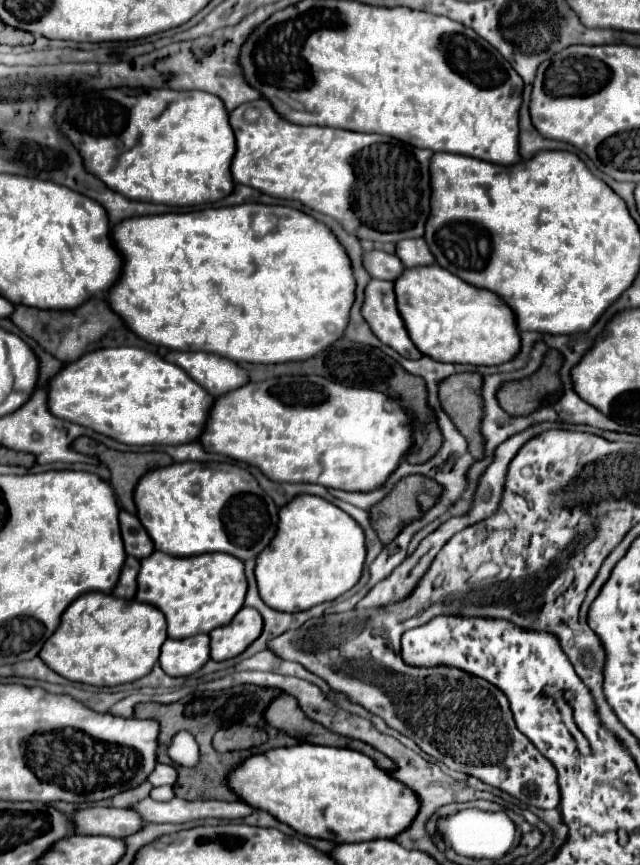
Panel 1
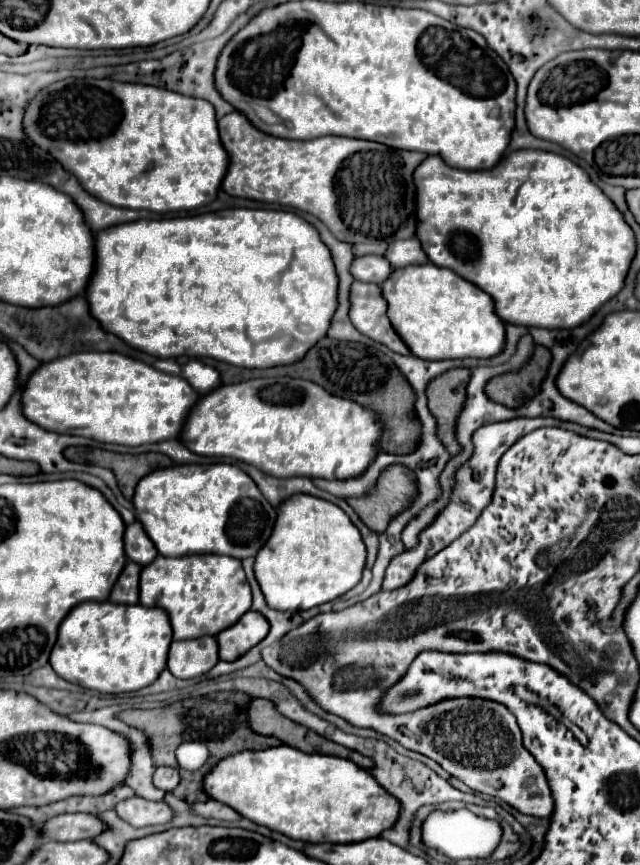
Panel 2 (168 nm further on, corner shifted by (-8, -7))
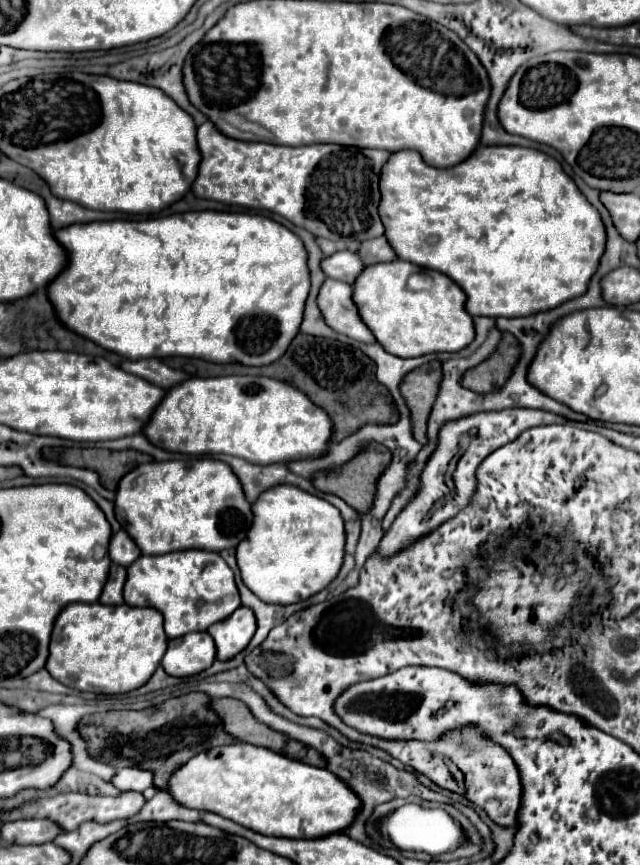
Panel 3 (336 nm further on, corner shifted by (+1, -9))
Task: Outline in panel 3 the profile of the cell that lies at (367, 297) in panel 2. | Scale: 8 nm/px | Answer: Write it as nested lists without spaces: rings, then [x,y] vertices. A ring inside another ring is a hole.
[[[325,279],[317,297],[317,305],[321,309],[321,315],[325,323],[355,341],[363,343],[375,343],[373,333],[367,329],[367,325],[361,321],[357,307],[351,299],[353,287],[349,283],[341,283],[335,279]]]

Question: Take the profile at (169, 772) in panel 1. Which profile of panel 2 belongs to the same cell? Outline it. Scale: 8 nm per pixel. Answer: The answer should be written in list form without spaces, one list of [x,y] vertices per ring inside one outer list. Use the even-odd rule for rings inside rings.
[[[156,767],[156,773],[154,773],[154,785],[162,791],[172,791],[176,785],[180,783],[180,777],[178,777],[178,769],[174,767]]]

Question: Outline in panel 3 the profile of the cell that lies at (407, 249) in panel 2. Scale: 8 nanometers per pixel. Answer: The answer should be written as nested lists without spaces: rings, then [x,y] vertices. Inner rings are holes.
[[[385,237],[367,239],[365,243],[359,245],[357,255],[361,257],[361,261],[363,261],[365,265],[373,265],[373,263],[383,263],[383,261],[393,261],[393,259],[397,259],[395,251],[391,249],[391,245],[387,243]]]

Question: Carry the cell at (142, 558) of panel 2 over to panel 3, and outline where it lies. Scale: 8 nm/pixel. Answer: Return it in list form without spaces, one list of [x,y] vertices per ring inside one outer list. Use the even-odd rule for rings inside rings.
[[[119,531],[119,533],[111,535],[111,541],[109,541],[109,557],[111,557],[113,563],[127,567],[139,555],[141,555],[139,547],[133,543],[133,539],[125,531]]]

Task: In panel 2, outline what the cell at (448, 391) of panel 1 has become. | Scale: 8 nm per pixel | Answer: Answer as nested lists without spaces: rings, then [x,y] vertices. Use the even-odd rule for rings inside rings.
[[[450,369],[428,385],[428,407],[438,419],[438,437],[452,455],[462,451],[456,439],[456,421],[462,405],[466,403],[466,385],[470,369]]]

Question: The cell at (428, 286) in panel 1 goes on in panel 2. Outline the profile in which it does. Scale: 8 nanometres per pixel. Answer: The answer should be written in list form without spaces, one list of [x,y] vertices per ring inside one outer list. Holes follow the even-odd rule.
[[[410,265],[396,269],[390,275],[390,281],[382,283],[382,293],[388,301],[388,317],[394,329],[400,333],[408,349],[416,357],[444,361],[444,359],[490,359],[496,357],[506,345],[506,329],[502,319],[496,315],[494,301],[488,293],[478,289],[476,285],[464,281],[450,269],[428,265]]]

